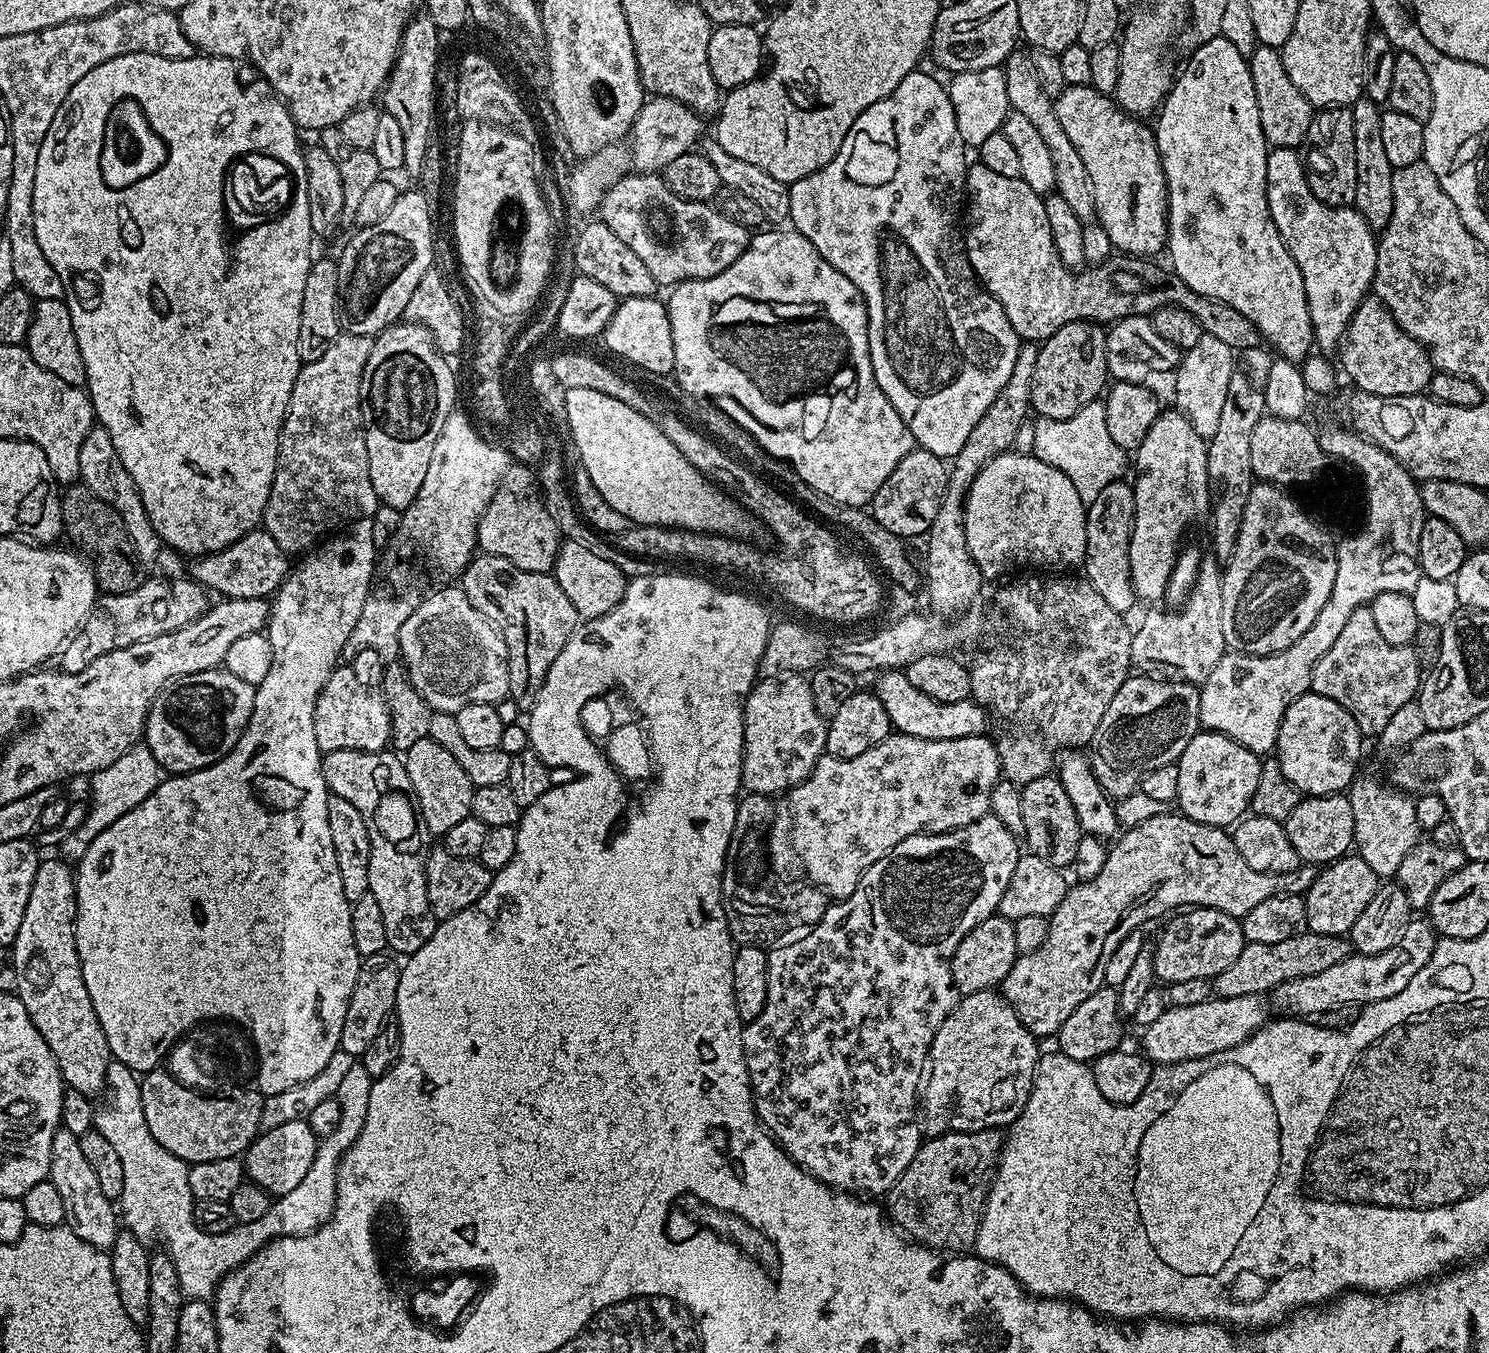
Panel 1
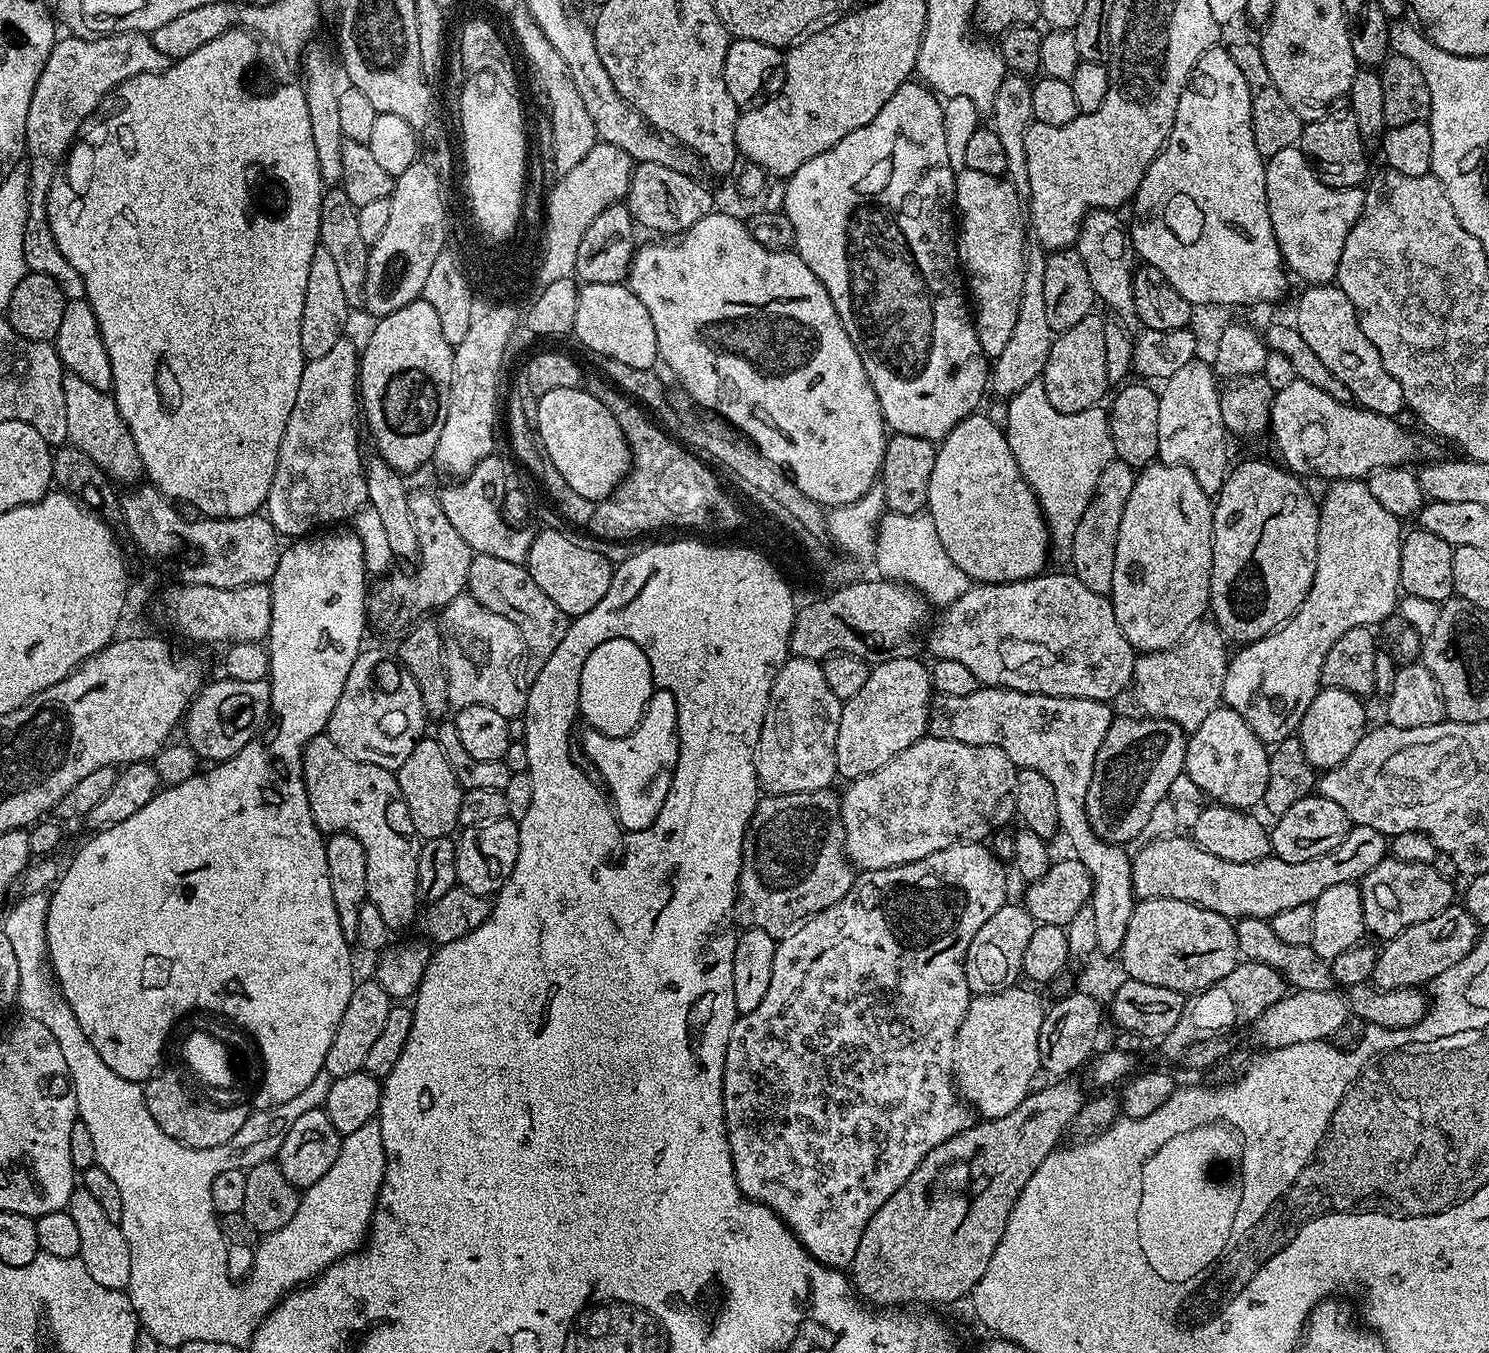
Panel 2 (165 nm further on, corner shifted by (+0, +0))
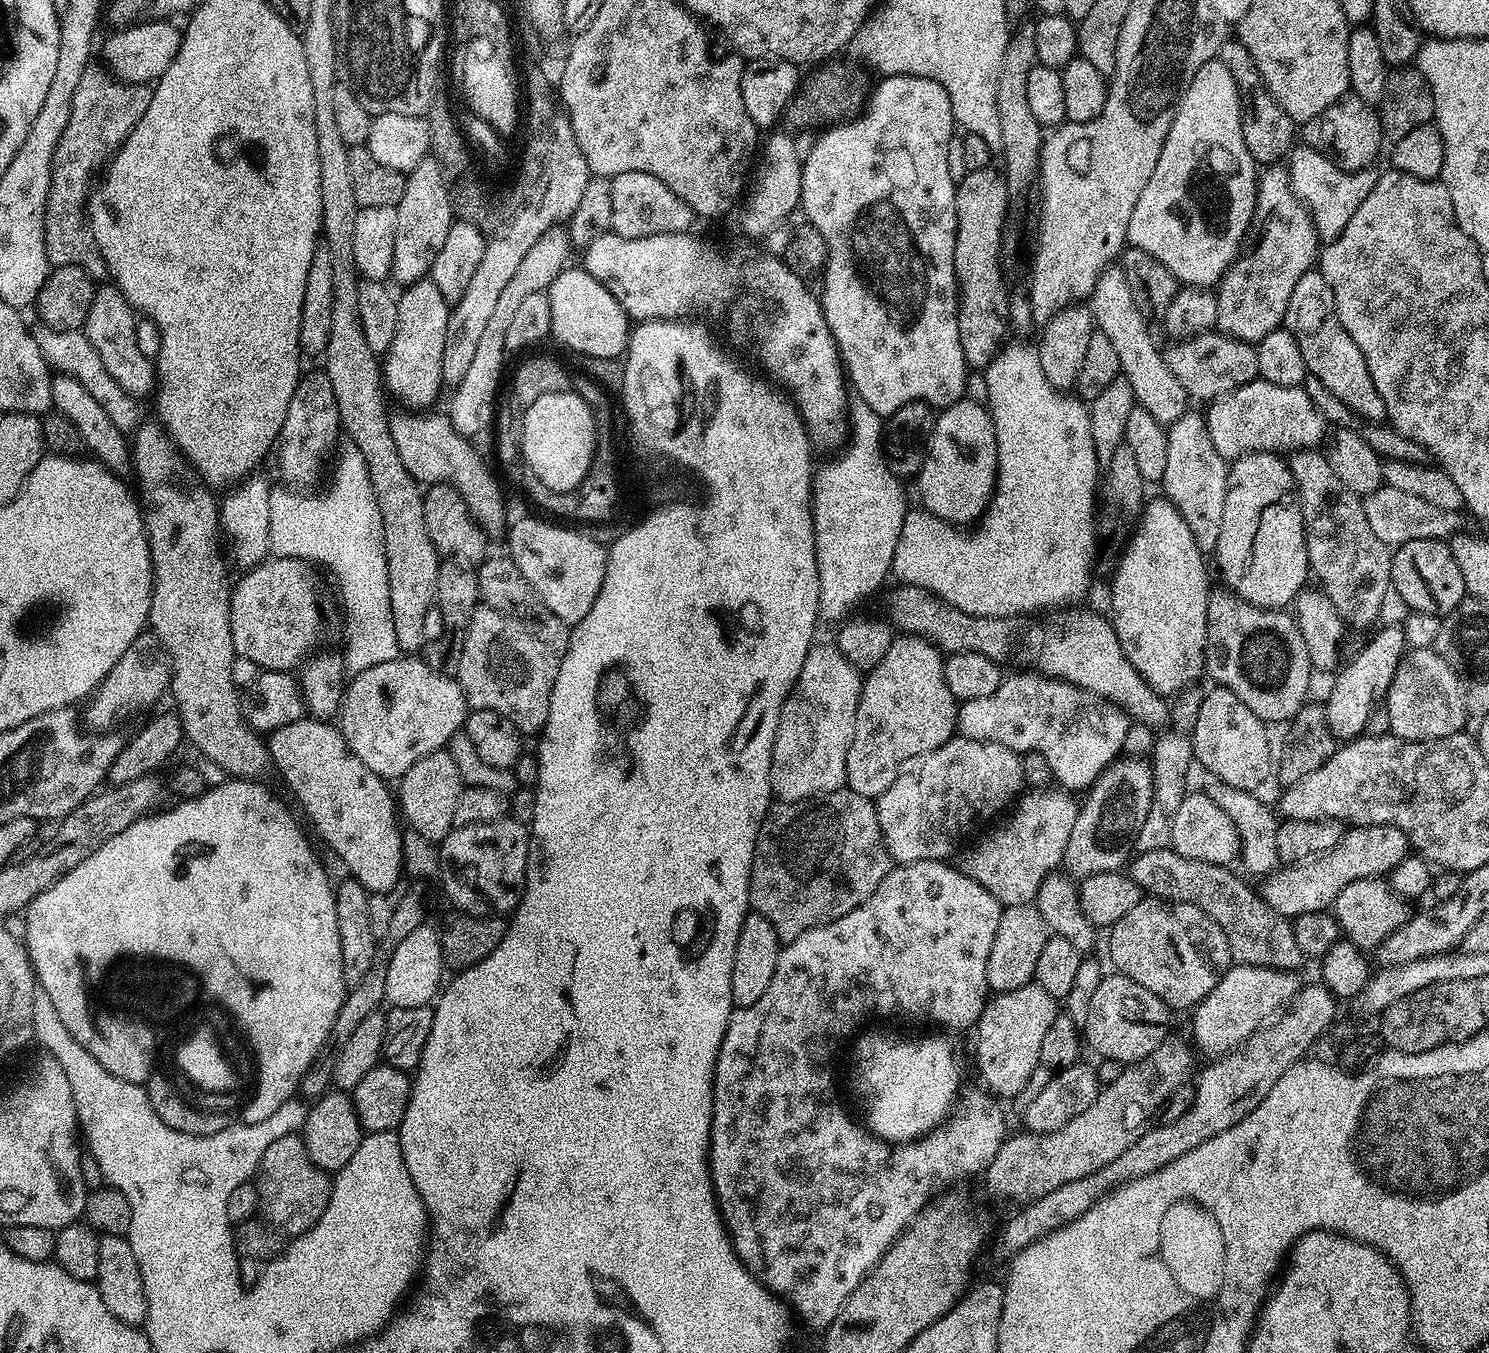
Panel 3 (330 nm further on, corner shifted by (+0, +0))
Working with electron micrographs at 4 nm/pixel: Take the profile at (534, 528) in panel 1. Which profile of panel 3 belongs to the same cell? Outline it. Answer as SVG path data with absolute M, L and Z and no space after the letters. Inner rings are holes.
M399 410L400 412L393 411L388 417L388 426L390 428L390 438L394 438L394 446L398 446L398 458L402 458L402 466L406 466L406 470L410 470L410 474L416 479L421 485L431 486L434 484L448 484L452 488L458 490L458 494L466 502L468 507L468 513L475 518L476 523L489 534L495 534L495 532L503 533L506 528L506 520L504 524L504 496L500 493L500 484L492 477L490 469L484 465L484 460L471 448L469 437L458 434L458 430L454 430L454 426L448 421L447 415L441 414L440 416L436 413L436 410Z

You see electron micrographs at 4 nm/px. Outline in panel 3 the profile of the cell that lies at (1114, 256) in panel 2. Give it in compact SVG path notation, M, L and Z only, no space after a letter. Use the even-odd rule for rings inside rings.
M1110 266L1094 284L1090 297L1092 319L1095 327L1114 345L1118 353L1120 371L1130 382L1130 390L1134 390L1134 398L1142 410L1146 410L1159 424L1169 425L1178 422L1182 414L1189 411L1190 397L1188 391L1174 378L1174 370L1166 366L1161 345L1156 345L1152 337L1149 321L1144 319L1142 310L1134 303L1130 295L1130 285L1126 283L1124 269L1119 266Z

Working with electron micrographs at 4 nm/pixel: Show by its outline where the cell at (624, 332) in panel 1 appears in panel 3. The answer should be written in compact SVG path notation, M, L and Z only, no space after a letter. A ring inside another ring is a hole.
M565 267L546 289L550 302L551 339L580 352L581 357L610 358L616 360L625 355L630 335L630 321L622 306L583 267Z

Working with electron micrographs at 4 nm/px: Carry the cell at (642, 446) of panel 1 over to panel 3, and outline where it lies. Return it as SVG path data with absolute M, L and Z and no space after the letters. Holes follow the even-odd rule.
M576 390L545 394L522 412L518 448L527 471L555 492L572 494L590 470L595 454L595 422L587 399Z

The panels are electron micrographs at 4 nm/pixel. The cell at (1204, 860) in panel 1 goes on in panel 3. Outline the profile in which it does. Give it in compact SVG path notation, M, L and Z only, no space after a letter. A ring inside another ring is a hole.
M1372 824L1368 828L1352 826L1344 837L1326 854L1317 856L1307 864L1281 866L1275 872L1263 877L1258 891L1260 897L1278 914L1295 918L1302 914L1314 914L1331 909L1338 894L1350 886L1350 882L1387 877L1400 862L1410 855L1406 834L1394 826Z

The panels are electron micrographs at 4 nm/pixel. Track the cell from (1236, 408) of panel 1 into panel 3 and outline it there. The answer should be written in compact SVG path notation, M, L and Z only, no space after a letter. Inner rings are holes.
M1283 163L1267 165L1259 173L1254 214L1242 248L1215 289L1218 302L1215 331L1255 346L1266 334L1283 325L1294 282L1313 271L1322 248L1312 216L1294 194Z

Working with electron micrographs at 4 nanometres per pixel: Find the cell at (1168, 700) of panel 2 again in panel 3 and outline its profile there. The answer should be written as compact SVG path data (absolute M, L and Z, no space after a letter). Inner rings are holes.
M1186 690L1182 692L1173 703L1170 710L1171 721L1184 730L1182 732L1163 731L1153 741L1153 750L1150 754L1153 779L1155 782L1155 794L1152 799L1150 814L1147 815L1146 822L1143 823L1142 830L1139 831L1136 839L1135 851L1137 853L1145 852L1146 850L1162 849L1171 845L1172 826L1174 814L1178 810L1178 806L1184 801L1188 789L1186 789L1186 778L1193 767L1194 757L1192 754L1191 737L1185 732L1191 729L1192 724L1196 721L1198 710L1201 706L1201 695L1194 690ZM1176 703L1176 704L1175 704ZM1156 824L1168 826L1166 828L1156 828Z

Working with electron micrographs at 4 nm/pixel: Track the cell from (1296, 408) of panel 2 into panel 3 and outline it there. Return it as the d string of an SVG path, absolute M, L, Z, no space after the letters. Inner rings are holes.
M1257 378L1211 401L1207 408L1210 440L1214 450L1227 462L1251 452L1291 454L1302 448L1316 448L1326 440L1326 425L1322 414L1318 414L1314 402L1310 402L1303 387L1274 386L1274 382Z

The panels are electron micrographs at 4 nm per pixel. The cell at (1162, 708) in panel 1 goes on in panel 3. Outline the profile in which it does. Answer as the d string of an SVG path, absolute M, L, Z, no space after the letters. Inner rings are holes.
M1118 758L1109 764L1083 797L1074 830L1070 830L1070 842L1066 842L1063 871L1073 878L1083 878L1123 869L1150 814L1154 794L1152 765L1147 759Z

